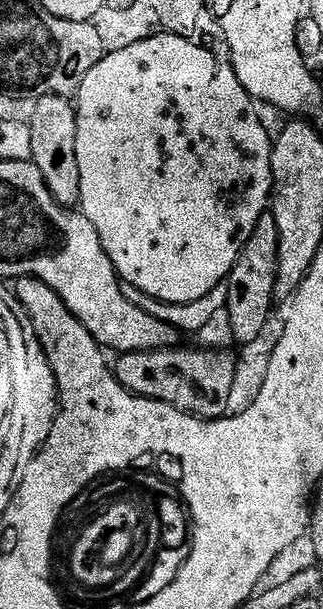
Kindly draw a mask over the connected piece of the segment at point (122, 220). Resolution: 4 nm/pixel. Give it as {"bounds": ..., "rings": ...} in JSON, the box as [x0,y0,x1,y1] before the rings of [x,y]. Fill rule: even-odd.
{"bounds":[74,37,274,304],"rings":[[[159,37],[145,41],[145,44],[133,45],[133,48],[126,49],[118,56],[109,53],[86,77],[80,97],[81,109],[79,108],[76,114],[77,139],[74,143],[74,151],[77,153],[80,212],[84,213],[85,218],[95,227],[101,246],[105,248],[105,254],[111,259],[122,282],[137,287],[143,295],[164,304],[195,303],[228,278],[233,264],[241,258],[245,244],[251,239],[259,219],[266,216],[270,208],[274,142],[271,135],[269,139],[269,133],[257,114],[258,102],[249,96],[243,83],[239,83],[228,60],[220,61],[214,57],[210,48],[202,44],[186,45],[184,40],[179,41],[173,37]]]}

